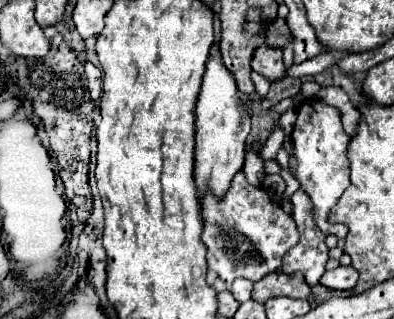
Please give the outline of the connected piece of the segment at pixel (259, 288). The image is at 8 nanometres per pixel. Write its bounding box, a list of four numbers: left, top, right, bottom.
[253,270,311,302]

